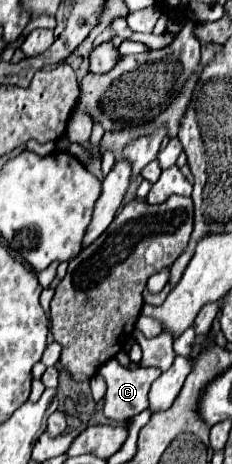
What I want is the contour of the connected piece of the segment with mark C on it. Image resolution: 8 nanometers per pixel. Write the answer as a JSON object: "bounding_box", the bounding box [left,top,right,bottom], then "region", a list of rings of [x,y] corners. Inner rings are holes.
{"bounding_box":[99,358,162,423],"region":[[[115,358],[108,360],[99,369],[107,385],[104,415],[122,423],[148,409],[148,389],[160,373],[162,371],[156,367],[136,366],[129,370]]]}

